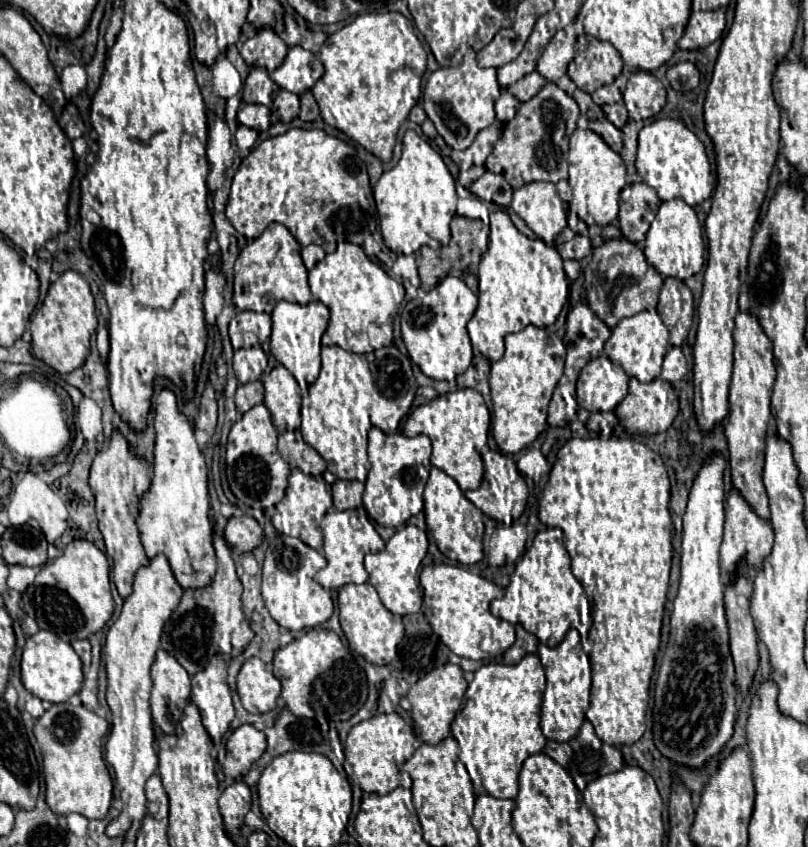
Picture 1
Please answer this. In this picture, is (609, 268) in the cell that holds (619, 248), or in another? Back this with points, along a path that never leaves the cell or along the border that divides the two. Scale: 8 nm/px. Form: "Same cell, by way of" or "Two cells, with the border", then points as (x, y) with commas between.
Same cell, by way of (604, 257)

